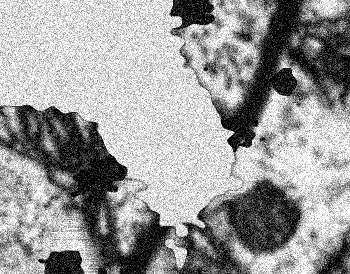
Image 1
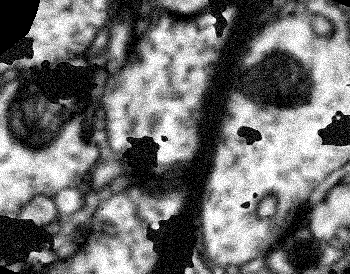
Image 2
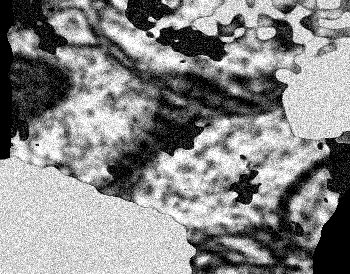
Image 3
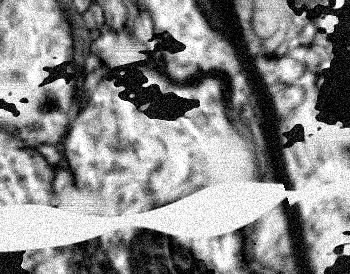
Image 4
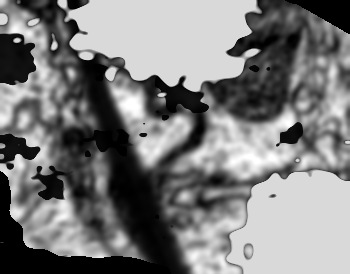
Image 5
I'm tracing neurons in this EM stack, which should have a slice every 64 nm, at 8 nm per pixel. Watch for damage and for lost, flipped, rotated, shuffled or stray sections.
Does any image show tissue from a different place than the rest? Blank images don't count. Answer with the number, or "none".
none

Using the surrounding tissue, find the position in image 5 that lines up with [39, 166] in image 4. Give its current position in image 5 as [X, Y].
[58, 87]

